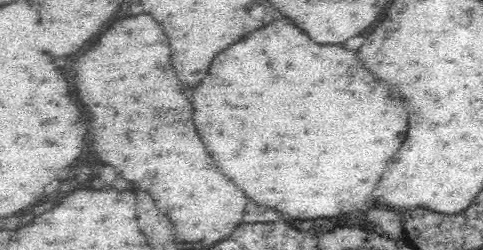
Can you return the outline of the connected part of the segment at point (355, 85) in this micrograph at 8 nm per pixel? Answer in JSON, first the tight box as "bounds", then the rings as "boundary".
{"bounds":[189,18,407,220],"boundary":[[[279,18],[279,20],[271,22],[265,28],[251,32],[249,36],[245,36],[241,42],[233,44],[231,48],[219,52],[213,58],[213,62],[211,62],[209,74],[197,84],[197,88],[191,92],[189,100],[191,100],[191,106],[193,106],[195,130],[197,130],[199,138],[203,140],[203,144],[207,146],[207,152],[211,154],[211,158],[215,160],[215,164],[223,170],[223,174],[229,176],[235,182],[235,186],[239,186],[247,194],[247,198],[251,198],[253,202],[257,202],[261,206],[269,206],[269,208],[273,208],[273,210],[289,216],[291,220],[331,218],[331,216],[345,214],[349,210],[361,208],[367,202],[367,198],[371,196],[371,192],[377,186],[379,178],[383,176],[383,170],[387,168],[387,164],[391,162],[391,158],[395,156],[395,152],[399,150],[399,146],[403,144],[403,136],[407,134],[407,114],[399,106],[395,106],[395,110],[393,110],[393,104],[395,102],[391,102],[391,112],[389,114],[379,114],[379,112],[371,112],[369,114],[369,108],[373,104],[387,106],[385,102],[391,100],[387,96],[393,94],[393,92],[389,92],[385,88],[383,92],[379,92],[379,96],[373,96],[373,86],[377,86],[377,82],[379,80],[369,70],[365,70],[359,64],[355,52],[345,50],[341,44],[335,44],[335,46],[315,44],[289,18]]]}

